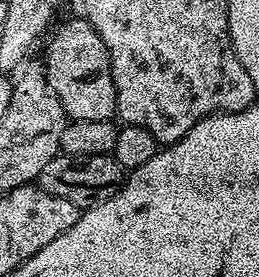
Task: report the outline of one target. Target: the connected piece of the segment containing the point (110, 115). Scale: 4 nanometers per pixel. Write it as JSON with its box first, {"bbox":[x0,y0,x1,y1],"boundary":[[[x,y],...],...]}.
{"bbox":[44,17,118,120],"boundary":[[[84,17],[77,18],[60,24],[58,28],[55,26],[49,32],[45,40],[45,43],[47,42],[46,63],[44,62],[46,79],[71,120],[113,120],[118,106],[106,46],[100,33],[96,33],[96,29],[88,20]]]}

